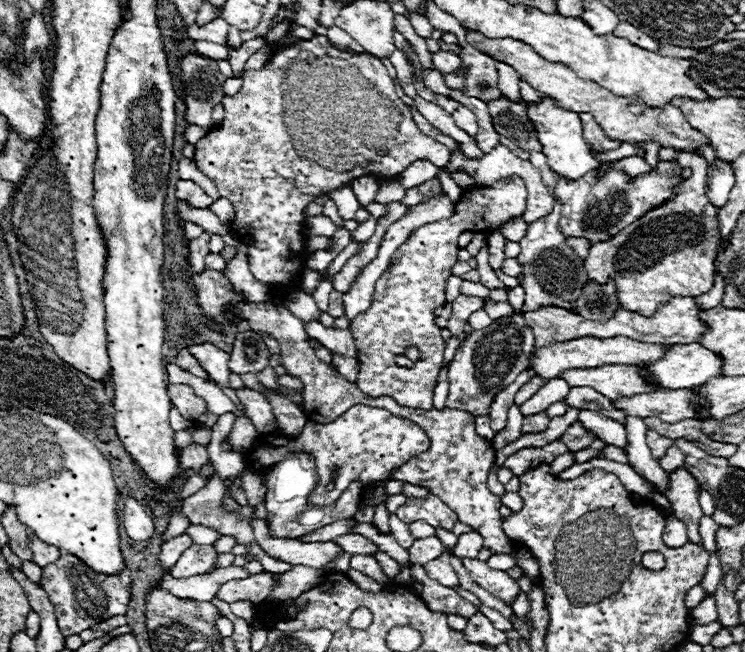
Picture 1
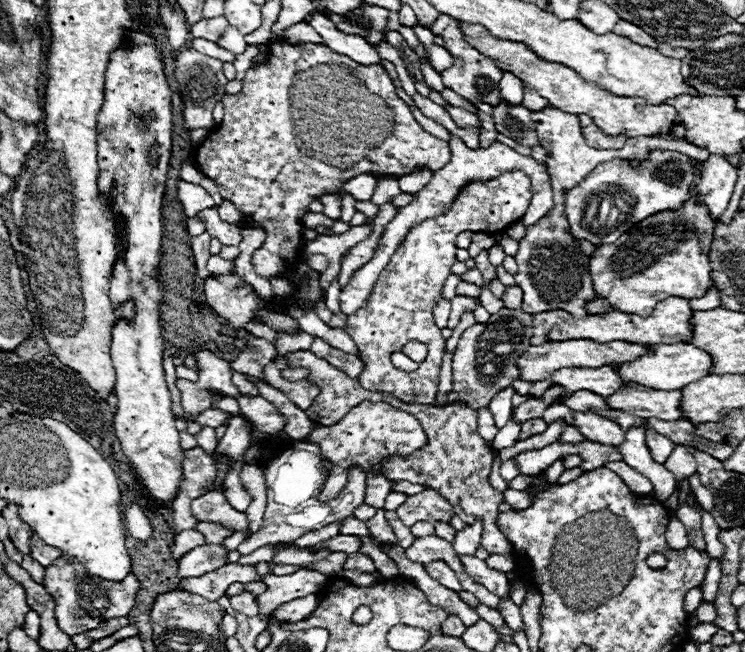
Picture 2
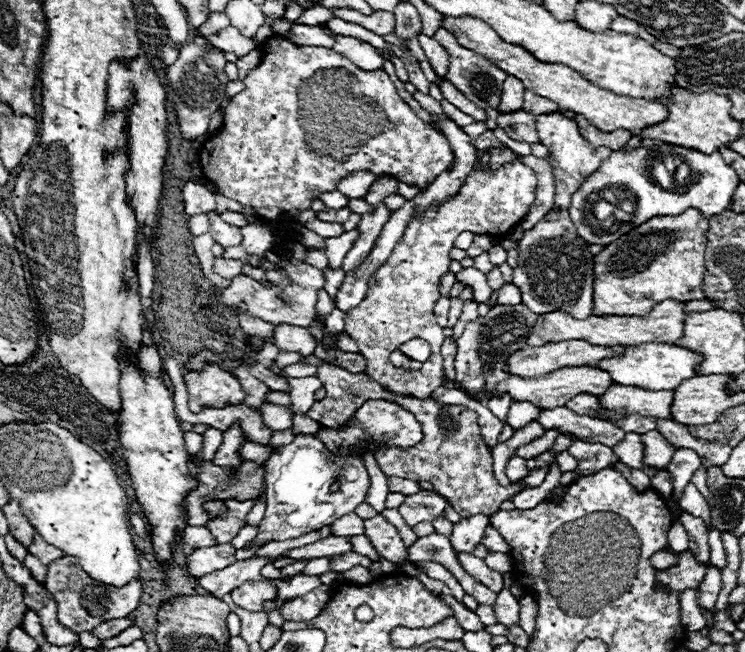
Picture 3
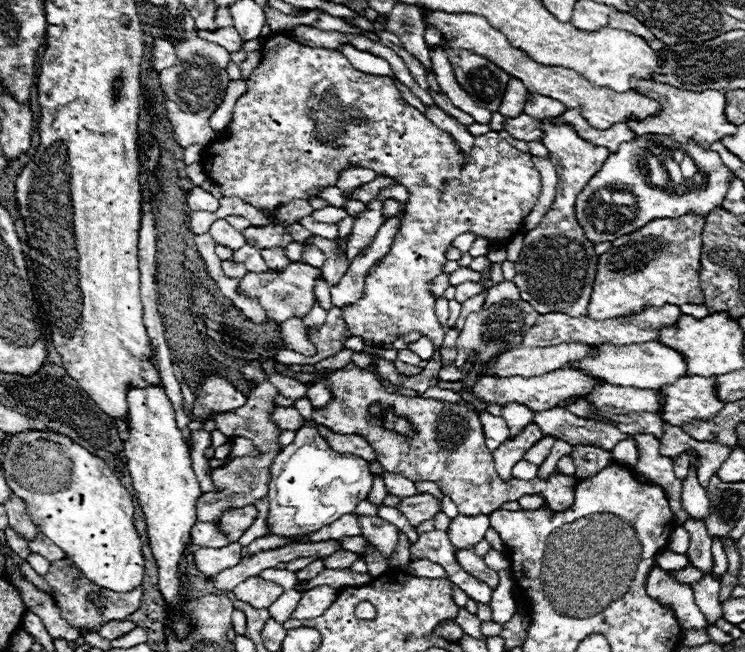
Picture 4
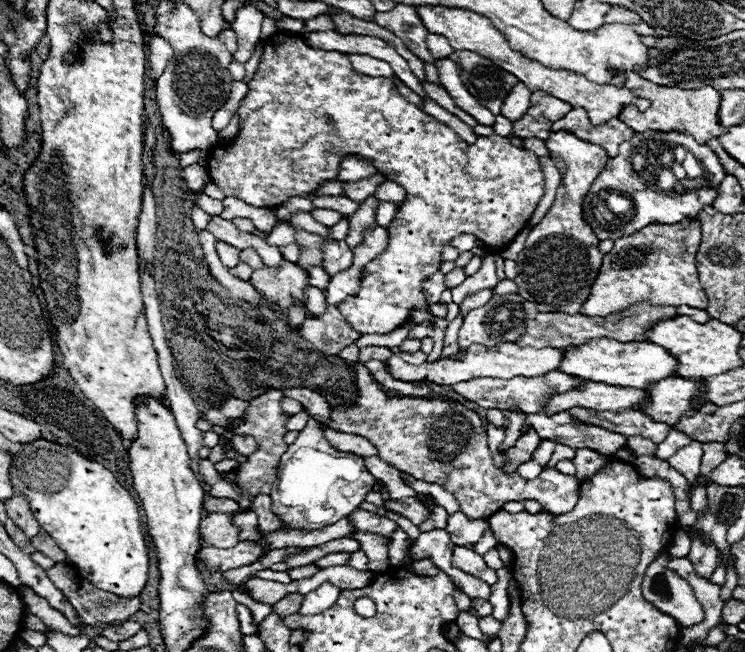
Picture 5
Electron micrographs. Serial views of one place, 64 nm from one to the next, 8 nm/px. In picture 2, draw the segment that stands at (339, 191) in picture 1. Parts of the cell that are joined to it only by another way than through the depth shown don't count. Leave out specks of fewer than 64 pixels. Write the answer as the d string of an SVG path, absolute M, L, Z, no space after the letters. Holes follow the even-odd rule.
M340 192L340 198L342 198L342 214L340 214L340 220L342 222L350 222L352 216L356 214L356 198L352 198L350 194L344 194L344 192Z

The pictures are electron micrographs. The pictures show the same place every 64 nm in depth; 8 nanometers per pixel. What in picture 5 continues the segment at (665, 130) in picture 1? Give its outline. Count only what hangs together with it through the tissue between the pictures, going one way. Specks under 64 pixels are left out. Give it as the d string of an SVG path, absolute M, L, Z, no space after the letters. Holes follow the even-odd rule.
M418 6L416 10L420 14L422 24L428 28L428 32L442 34L444 38L448 38L448 42L450 42L450 46L454 50L472 50L472 52L496 62L500 68L504 68L506 72L514 74L520 82L524 82L530 92L540 90L540 92L552 94L554 98L560 98L560 100L568 102L572 108L584 108L594 126L600 126L600 124L606 124L612 118L618 118L622 108L628 106L628 104L636 106L640 112L650 108L648 100L634 96L626 88L616 88L612 84L594 84L594 82L586 80L584 76L580 76L576 72L554 70L554 68L542 66L536 60L526 58L524 54L510 48L504 34L500 30L496 30L488 18L484 18L484 16L476 14L476 12L456 10L456 8L446 8L446 6Z

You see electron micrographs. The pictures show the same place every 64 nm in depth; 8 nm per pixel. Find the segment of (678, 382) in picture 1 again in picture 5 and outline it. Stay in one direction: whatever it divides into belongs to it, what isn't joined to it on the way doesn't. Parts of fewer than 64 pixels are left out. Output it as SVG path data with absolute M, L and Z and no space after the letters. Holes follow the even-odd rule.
M592 340L590 344L568 350L568 358L560 364L560 372L580 376L582 380L606 382L622 388L648 388L668 376L676 376L678 360L654 342L616 342L616 340Z

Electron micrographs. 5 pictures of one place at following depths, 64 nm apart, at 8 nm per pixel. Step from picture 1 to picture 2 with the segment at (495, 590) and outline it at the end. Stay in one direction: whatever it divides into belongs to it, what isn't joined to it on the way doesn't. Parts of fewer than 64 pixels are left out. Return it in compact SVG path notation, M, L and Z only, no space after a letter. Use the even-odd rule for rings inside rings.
M460 556L460 560L474 582L482 584L486 590L490 590L492 594L496 594L500 598L510 596L510 580L504 572L488 568L486 562L476 558L476 556Z

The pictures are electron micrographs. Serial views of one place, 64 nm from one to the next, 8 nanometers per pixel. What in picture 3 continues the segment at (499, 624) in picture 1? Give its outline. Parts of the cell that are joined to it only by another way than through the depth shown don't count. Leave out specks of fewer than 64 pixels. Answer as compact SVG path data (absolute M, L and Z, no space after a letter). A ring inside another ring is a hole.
M480 604L480 606L476 608L476 614L480 616L480 622L482 622L482 624L486 624L486 626L490 626L490 624L498 624L496 614L494 614L494 610L492 610L490 606Z

